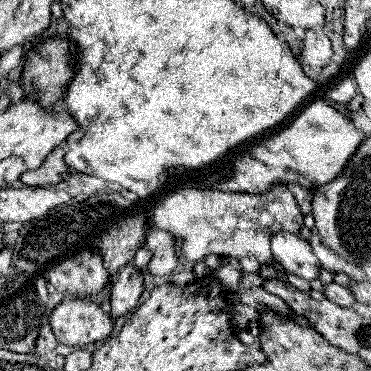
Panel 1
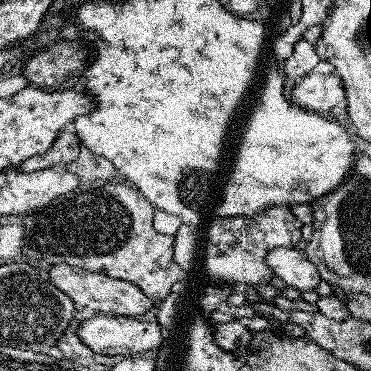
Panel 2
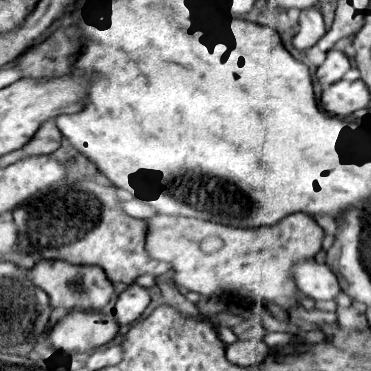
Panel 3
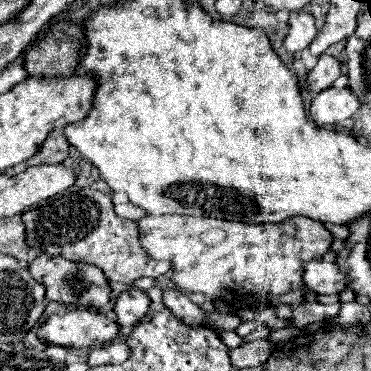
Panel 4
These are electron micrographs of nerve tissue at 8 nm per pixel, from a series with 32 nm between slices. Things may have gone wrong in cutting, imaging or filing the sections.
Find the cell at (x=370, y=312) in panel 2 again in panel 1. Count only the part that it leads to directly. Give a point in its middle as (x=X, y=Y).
(x=365, y=293)

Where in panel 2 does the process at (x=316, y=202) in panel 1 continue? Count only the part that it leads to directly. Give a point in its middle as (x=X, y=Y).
(x=356, y=236)

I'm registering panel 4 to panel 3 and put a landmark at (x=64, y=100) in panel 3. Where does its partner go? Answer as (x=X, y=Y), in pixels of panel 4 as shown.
(x=68, y=106)

